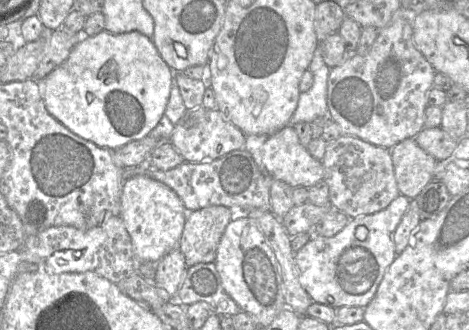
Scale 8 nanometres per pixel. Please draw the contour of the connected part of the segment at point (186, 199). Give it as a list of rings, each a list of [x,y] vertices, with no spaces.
[[[245,149],[233,150],[215,160],[201,162],[184,162],[179,166],[161,171],[152,167],[149,162],[143,162],[137,167],[123,168],[125,179],[135,175],[146,175],[172,189],[181,199],[187,211],[195,211],[211,205],[221,205],[233,210],[271,211],[270,179],[258,169],[252,155]]]

